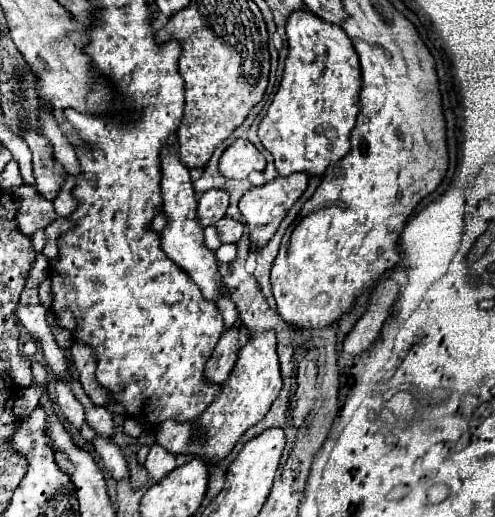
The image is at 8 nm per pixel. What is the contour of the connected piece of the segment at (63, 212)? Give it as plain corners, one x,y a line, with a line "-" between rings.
68,175
58,196
53,201
56,214
60,217
67,218
77,207
76,201
74,201
74,198
72,197
74,185
76,185
76,177

